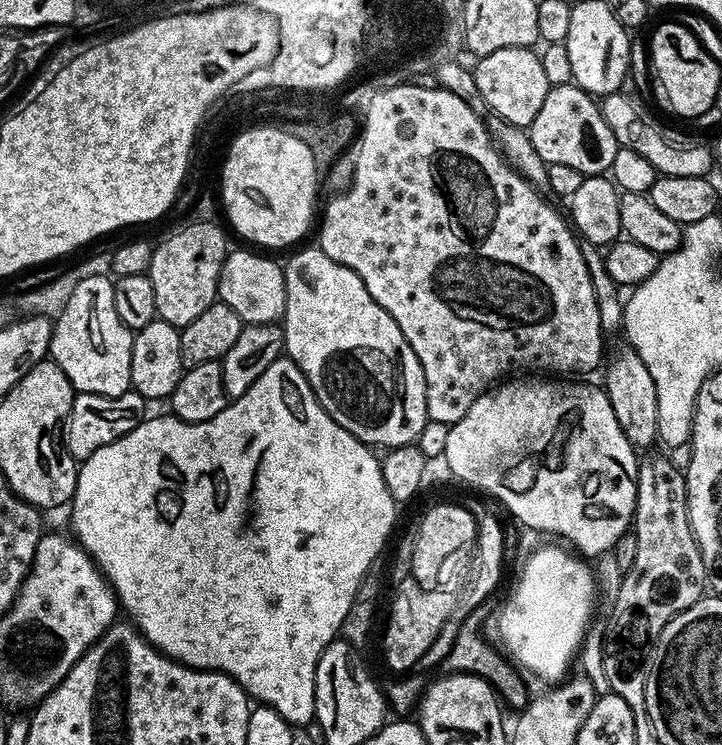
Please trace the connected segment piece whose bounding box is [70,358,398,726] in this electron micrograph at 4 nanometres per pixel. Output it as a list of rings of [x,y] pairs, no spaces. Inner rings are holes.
[[[281,358],[275,360],[255,380],[250,386],[250,390],[246,390],[246,394],[235,397],[229,403],[228,407],[223,408],[218,414],[214,414],[214,418],[210,418],[206,422],[191,424],[171,414],[156,416],[153,420],[145,418],[140,421],[138,426],[134,426],[134,430],[130,430],[130,434],[126,434],[122,438],[118,438],[114,442],[102,446],[102,450],[94,450],[94,454],[90,454],[90,458],[86,458],[79,465],[76,474],[76,492],[70,501],[70,509],[72,508],[72,529],[70,529],[70,532],[76,543],[96,561],[96,567],[100,569],[100,573],[104,575],[104,579],[107,580],[112,591],[115,592],[119,607],[123,611],[125,608],[132,615],[130,617],[131,623],[140,629],[142,635],[159,652],[165,652],[171,660],[177,660],[178,663],[184,664],[187,668],[201,668],[207,672],[224,672],[230,678],[237,680],[253,701],[278,710],[278,714],[282,714],[282,718],[288,721],[289,724],[293,726],[299,726],[299,724],[311,725],[316,715],[316,707],[314,706],[314,674],[318,666],[318,658],[322,654],[322,650],[326,650],[328,643],[337,639],[338,633],[343,629],[344,619],[354,602],[356,592],[360,588],[361,580],[368,575],[370,569],[375,565],[372,563],[375,562],[376,555],[383,550],[384,543],[387,542],[388,535],[391,534],[392,527],[396,524],[398,504],[392,500],[386,482],[383,481],[382,470],[380,468],[381,461],[378,459],[378,456],[376,458],[375,454],[377,455],[369,445],[363,444],[357,436],[350,434],[350,430],[338,426],[338,422],[334,422],[334,418],[330,418],[330,414],[318,402],[314,390],[306,382],[302,370],[298,370],[295,362],[287,358]]]

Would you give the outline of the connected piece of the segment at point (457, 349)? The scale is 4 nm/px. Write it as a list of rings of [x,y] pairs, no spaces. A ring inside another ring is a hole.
[[[405,82],[393,88],[383,87],[380,91],[375,92],[372,99],[367,102],[362,114],[364,114],[364,128],[362,124],[358,132],[358,139],[354,144],[354,152],[356,148],[356,161],[352,164],[352,181],[349,182],[348,189],[346,189],[345,192],[338,193],[337,196],[325,206],[324,221],[320,224],[320,240],[318,240],[318,246],[326,255],[330,258],[334,258],[334,262],[338,262],[342,266],[354,270],[354,274],[358,274],[358,278],[362,278],[366,290],[370,290],[370,298],[374,298],[374,302],[378,302],[378,306],[382,306],[382,310],[386,310],[386,314],[390,314],[390,318],[394,318],[394,322],[398,322],[398,330],[402,330],[402,334],[406,338],[410,350],[414,350],[414,354],[418,354],[418,362],[422,366],[422,374],[426,378],[426,410],[428,411],[429,420],[442,422],[449,426],[457,424],[457,422],[468,413],[470,406],[474,406],[474,402],[478,397],[484,395],[484,393],[489,391],[497,382],[505,379],[504,372],[512,372],[508,374],[568,374],[564,372],[592,372],[596,367],[599,369],[602,361],[605,359],[604,339],[606,339],[606,333],[599,322],[598,302],[595,300],[594,286],[591,284],[590,274],[587,272],[588,260],[586,256],[584,256],[583,250],[580,249],[581,241],[578,239],[577,233],[570,227],[569,221],[565,219],[565,217],[563,220],[563,218],[540,197],[543,195],[541,195],[535,185],[530,183],[527,178],[517,173],[505,160],[496,140],[493,139],[493,136],[488,130],[485,117],[476,113],[470,108],[466,101],[462,98],[458,98],[458,95],[448,92],[444,87],[437,86],[432,89],[424,89],[422,86],[416,85],[413,82]]]

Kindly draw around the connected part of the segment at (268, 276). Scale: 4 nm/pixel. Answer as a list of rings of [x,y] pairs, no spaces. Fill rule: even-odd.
[[[229,251],[224,257],[216,295],[219,303],[230,306],[244,324],[275,324],[283,317],[286,306],[284,269],[268,257],[271,255],[256,252]]]

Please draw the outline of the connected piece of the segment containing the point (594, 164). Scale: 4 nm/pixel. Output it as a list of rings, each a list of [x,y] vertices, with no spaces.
[[[574,82],[571,84],[553,84],[546,94],[546,102],[542,102],[542,110],[538,110],[534,122],[526,133],[538,157],[547,165],[559,162],[561,166],[570,166],[586,176],[602,176],[611,169],[614,162],[614,154],[617,150],[617,142],[610,126],[606,126],[606,118],[600,113],[600,104],[589,92],[584,92]]]

